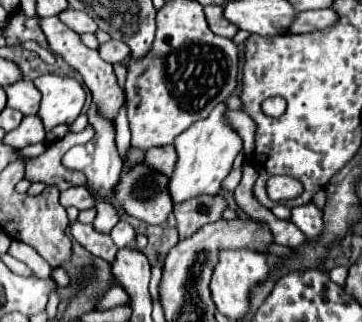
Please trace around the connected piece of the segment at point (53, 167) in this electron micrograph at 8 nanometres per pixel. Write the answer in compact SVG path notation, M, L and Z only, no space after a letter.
M87 126L83 132L77 134L67 134L65 138L57 140L51 144L51 148L47 148L41 156L37 158L29 158L27 160L27 170L25 170L25 178L31 182L43 182L43 184L55 184L59 190L67 190L71 186L83 186L89 188L87 178L81 172L71 172L67 168L63 168L61 158L63 154L75 146L75 144L85 144L91 140L91 128Z

